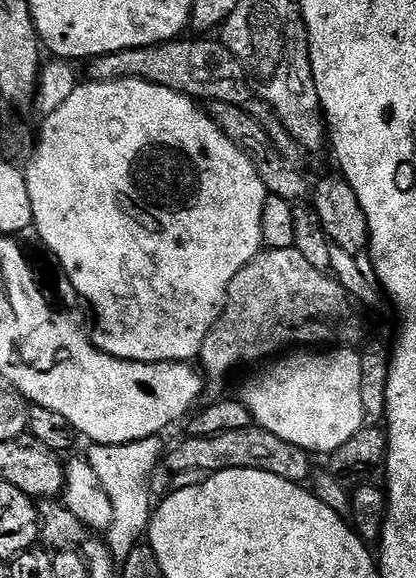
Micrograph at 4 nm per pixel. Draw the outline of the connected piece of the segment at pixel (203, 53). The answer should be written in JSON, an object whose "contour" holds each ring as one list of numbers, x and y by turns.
{"contour":[[175,40,163,42,160,46,145,46,135,50,121,50,115,54,102,54,89,63,89,77,96,82,115,82,117,78,139,78,157,86,172,88,195,100,206,98,207,103,223,102,245,106,246,111,262,125,264,132,268,132,276,152,280,152,290,166,297,167,298,161,304,157,302,145,291,136,288,128,284,128,284,124,275,116,274,111,256,97,246,69,238,62,238,57,218,40,186,41]]}

